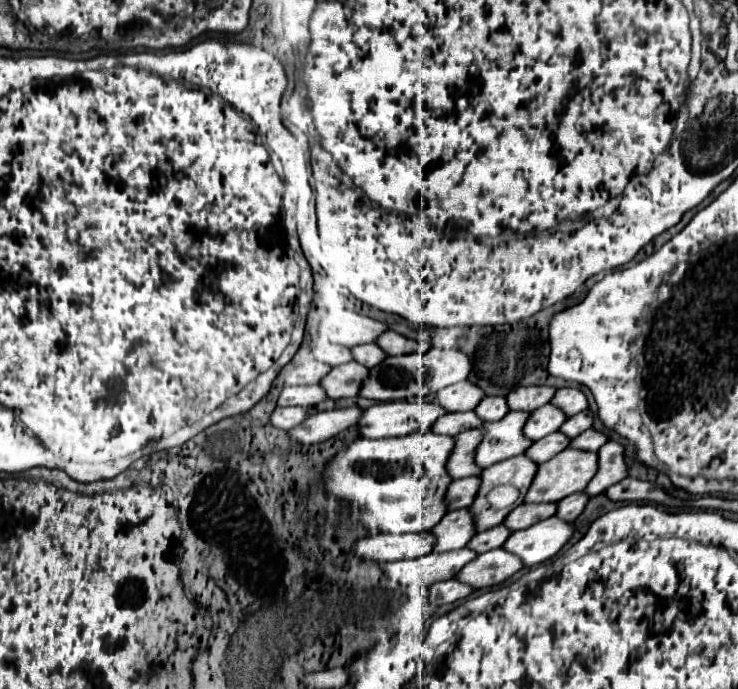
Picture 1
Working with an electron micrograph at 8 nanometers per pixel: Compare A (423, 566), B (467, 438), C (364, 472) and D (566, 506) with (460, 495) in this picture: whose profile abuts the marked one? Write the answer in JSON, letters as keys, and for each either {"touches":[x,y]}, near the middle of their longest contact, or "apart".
{"A":"apart","B":{"touches":[465,476]},"C":{"touches":[445,495]},"D":"apart"}

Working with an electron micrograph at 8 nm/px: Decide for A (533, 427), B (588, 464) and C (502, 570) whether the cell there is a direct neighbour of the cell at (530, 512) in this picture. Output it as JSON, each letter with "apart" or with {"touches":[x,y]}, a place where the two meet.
{"A":"apart","B":{"touches":[538,503]},"C":"apart"}

